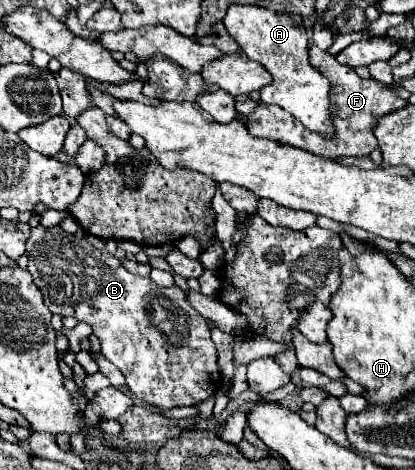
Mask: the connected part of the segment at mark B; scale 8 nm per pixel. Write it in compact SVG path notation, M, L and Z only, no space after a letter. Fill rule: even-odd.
M34 226L30 230L30 238L26 240L26 254L28 272L32 274L34 284L44 294L44 304L54 314L74 316L76 320L92 326L102 344L102 356L124 374L126 386L138 400L158 408L196 406L220 388L222 376L218 370L218 352L210 338L210 328L206 326L206 320L186 302L184 290L180 290L178 286L160 288L150 278L140 278L126 272L122 262L108 250L92 250L86 238L70 234L60 226ZM162 320L166 320L166 332L158 328L158 322Z

